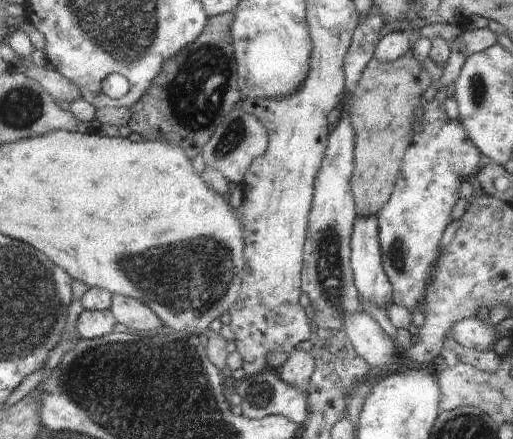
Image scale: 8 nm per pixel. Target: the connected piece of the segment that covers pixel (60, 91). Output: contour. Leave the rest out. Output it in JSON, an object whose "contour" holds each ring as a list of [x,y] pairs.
{"contour":[[[34,64],[28,67],[28,71],[35,81],[43,84],[51,95],[60,101],[73,101],[85,99],[85,93],[81,91],[79,85],[75,85],[64,73],[57,69],[48,69],[47,66],[37,66]]]}

